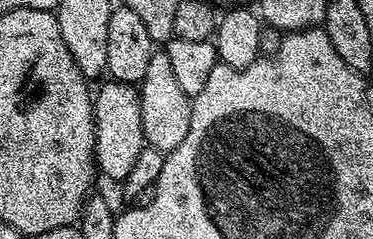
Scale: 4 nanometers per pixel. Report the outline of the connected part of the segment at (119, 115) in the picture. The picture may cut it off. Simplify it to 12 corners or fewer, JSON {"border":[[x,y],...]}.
{"border":[[138,88],[93,93],[94,159],[124,182],[146,139]]}

